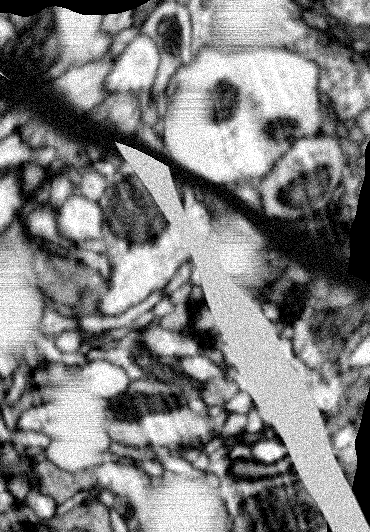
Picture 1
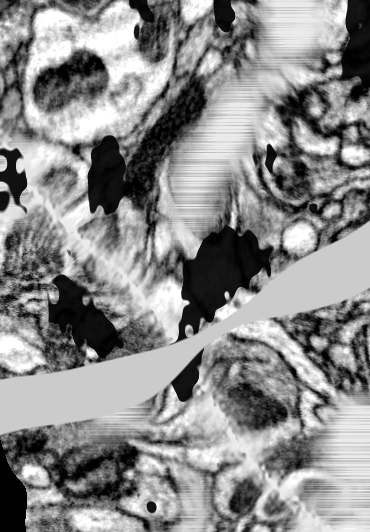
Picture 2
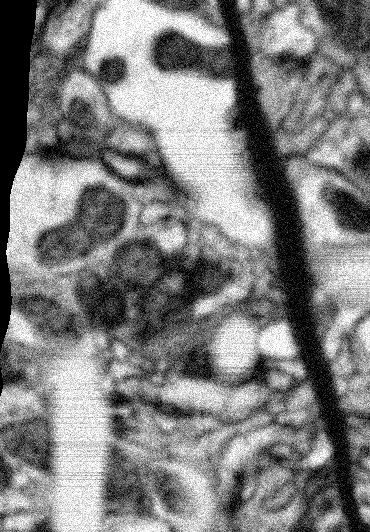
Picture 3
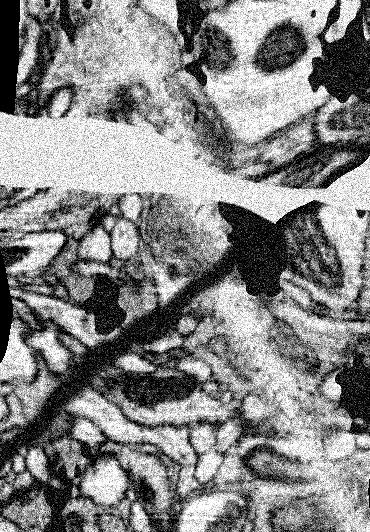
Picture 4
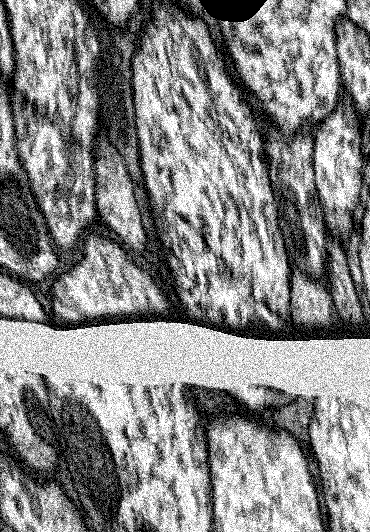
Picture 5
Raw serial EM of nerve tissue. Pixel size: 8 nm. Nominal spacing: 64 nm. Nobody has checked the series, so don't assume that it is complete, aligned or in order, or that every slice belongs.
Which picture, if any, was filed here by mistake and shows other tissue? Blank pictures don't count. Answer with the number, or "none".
5

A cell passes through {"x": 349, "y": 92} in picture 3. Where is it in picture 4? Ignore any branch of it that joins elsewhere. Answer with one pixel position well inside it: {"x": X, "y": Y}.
{"x": 61, "y": 103}

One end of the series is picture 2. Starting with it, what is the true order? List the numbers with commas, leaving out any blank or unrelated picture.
2, 4, 1, 3

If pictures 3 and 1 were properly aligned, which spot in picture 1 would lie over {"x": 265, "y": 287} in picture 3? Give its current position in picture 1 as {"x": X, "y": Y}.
{"x": 127, "y": 328}

